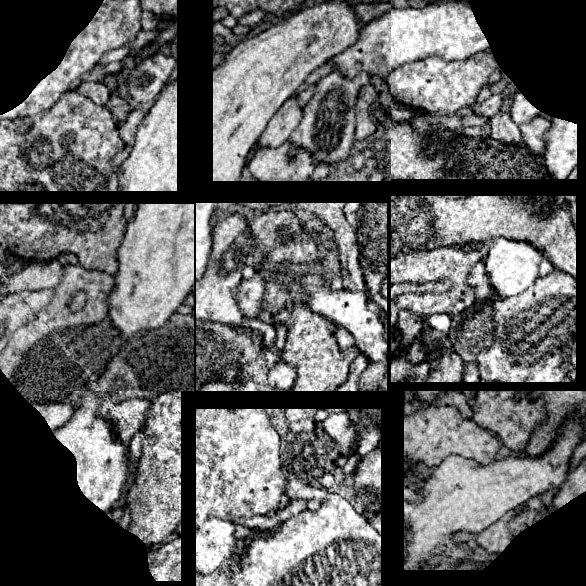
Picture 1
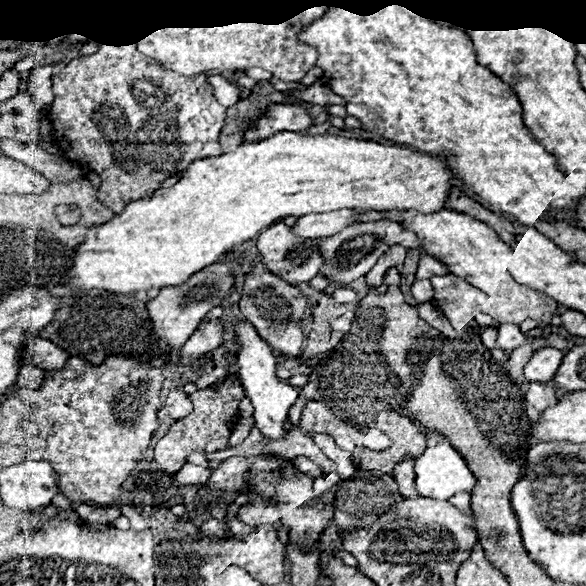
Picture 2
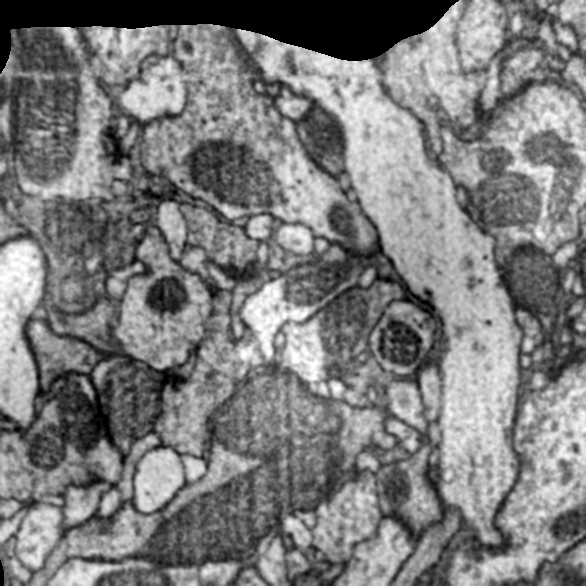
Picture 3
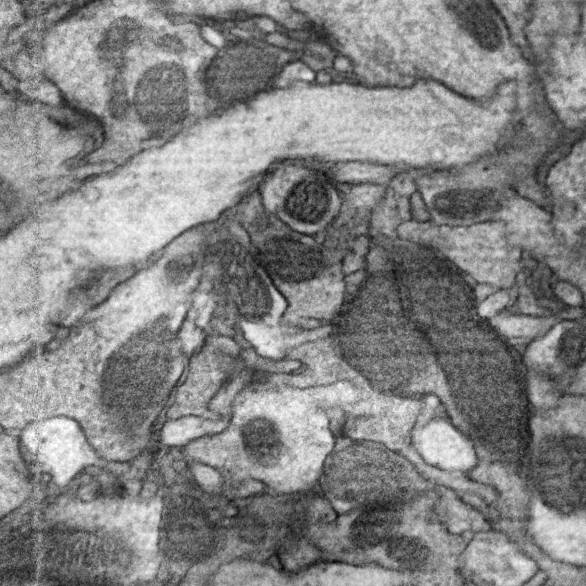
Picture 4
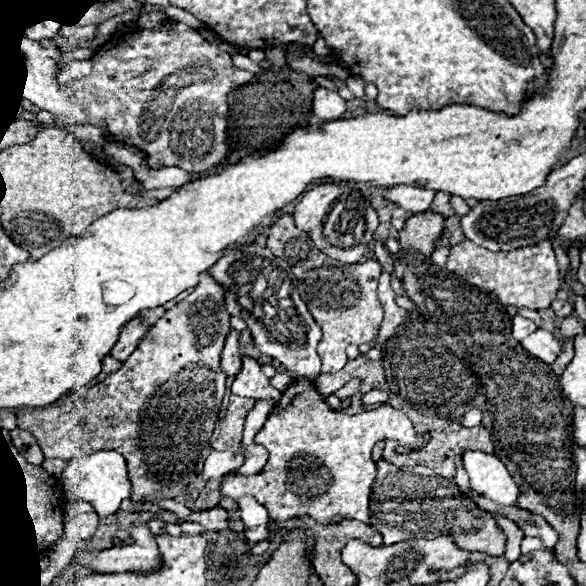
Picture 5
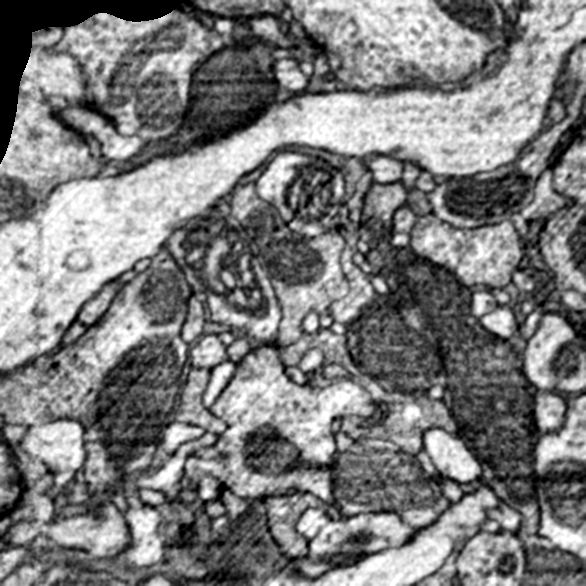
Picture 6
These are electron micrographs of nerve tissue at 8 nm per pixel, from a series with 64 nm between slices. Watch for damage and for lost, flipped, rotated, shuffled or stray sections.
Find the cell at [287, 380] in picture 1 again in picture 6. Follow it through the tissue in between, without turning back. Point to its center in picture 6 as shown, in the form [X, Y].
[194, 325]

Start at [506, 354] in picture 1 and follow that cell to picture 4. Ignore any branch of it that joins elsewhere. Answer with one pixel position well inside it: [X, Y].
[406, 536]

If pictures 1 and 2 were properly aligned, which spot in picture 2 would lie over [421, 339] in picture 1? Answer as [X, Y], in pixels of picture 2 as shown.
[298, 490]

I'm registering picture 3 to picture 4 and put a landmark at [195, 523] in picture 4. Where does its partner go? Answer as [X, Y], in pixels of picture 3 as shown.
[79, 232]

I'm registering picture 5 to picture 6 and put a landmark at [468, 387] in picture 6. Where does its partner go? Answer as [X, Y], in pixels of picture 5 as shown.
[508, 411]

